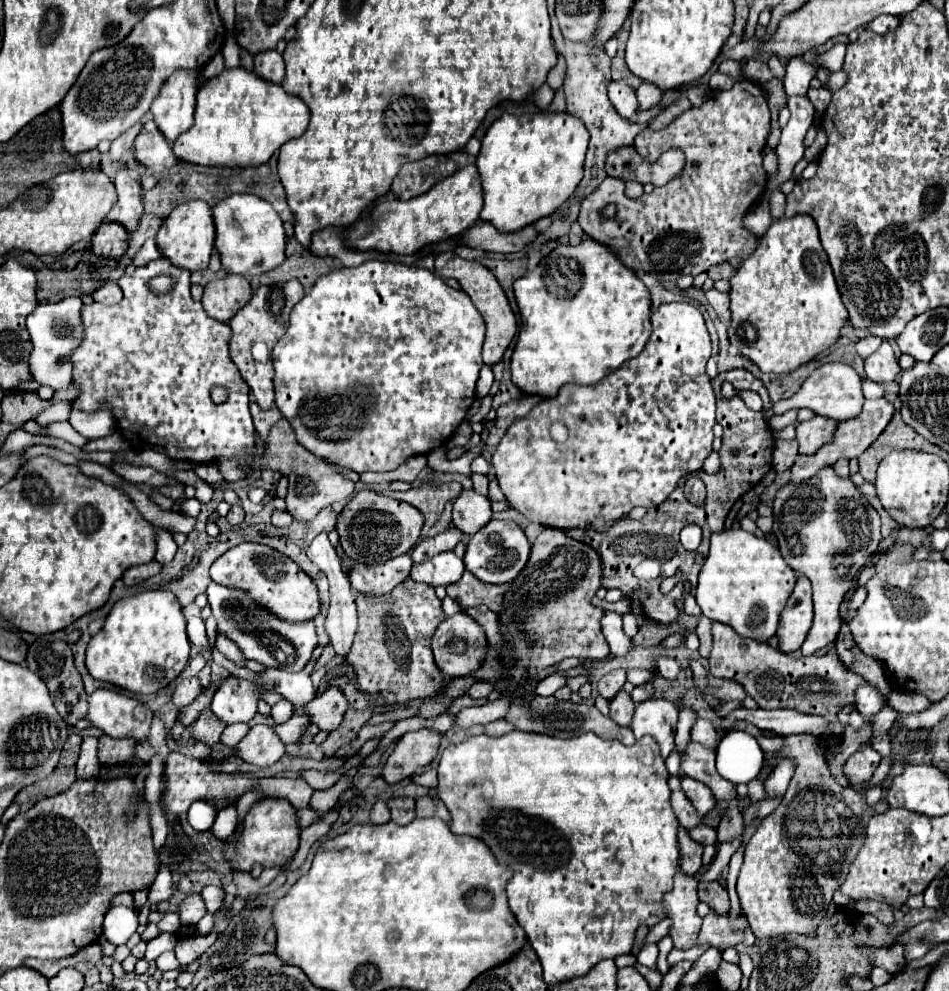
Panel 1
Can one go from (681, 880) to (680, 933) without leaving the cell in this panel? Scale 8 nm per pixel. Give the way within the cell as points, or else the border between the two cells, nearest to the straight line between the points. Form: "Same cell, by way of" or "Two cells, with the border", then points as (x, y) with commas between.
Same cell, by way of (678, 907)

